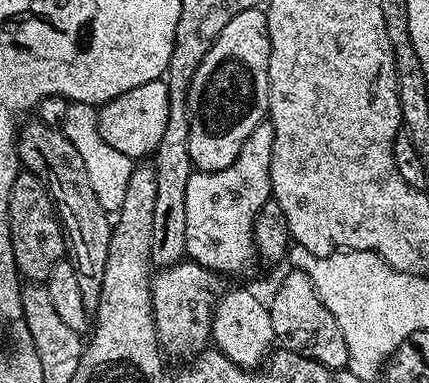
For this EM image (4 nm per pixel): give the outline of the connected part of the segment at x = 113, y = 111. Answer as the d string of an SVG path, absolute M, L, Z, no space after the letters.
M155 78L146 84L138 84L138 88L130 88L122 96L105 102L98 110L100 135L110 148L118 148L118 152L133 160L144 160L155 155L158 144L162 140L162 132L166 132L166 120L170 116L170 92L167 81Z

